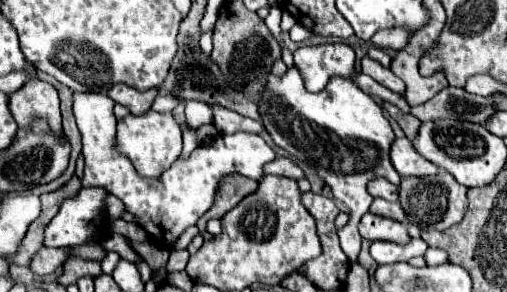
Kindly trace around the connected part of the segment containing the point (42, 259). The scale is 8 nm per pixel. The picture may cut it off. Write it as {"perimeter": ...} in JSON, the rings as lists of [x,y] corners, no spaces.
{"perimeter":[[[41,248],[33,256],[33,262],[29,262],[29,268],[37,276],[57,272],[63,266],[67,254],[69,254],[69,248]]]}

